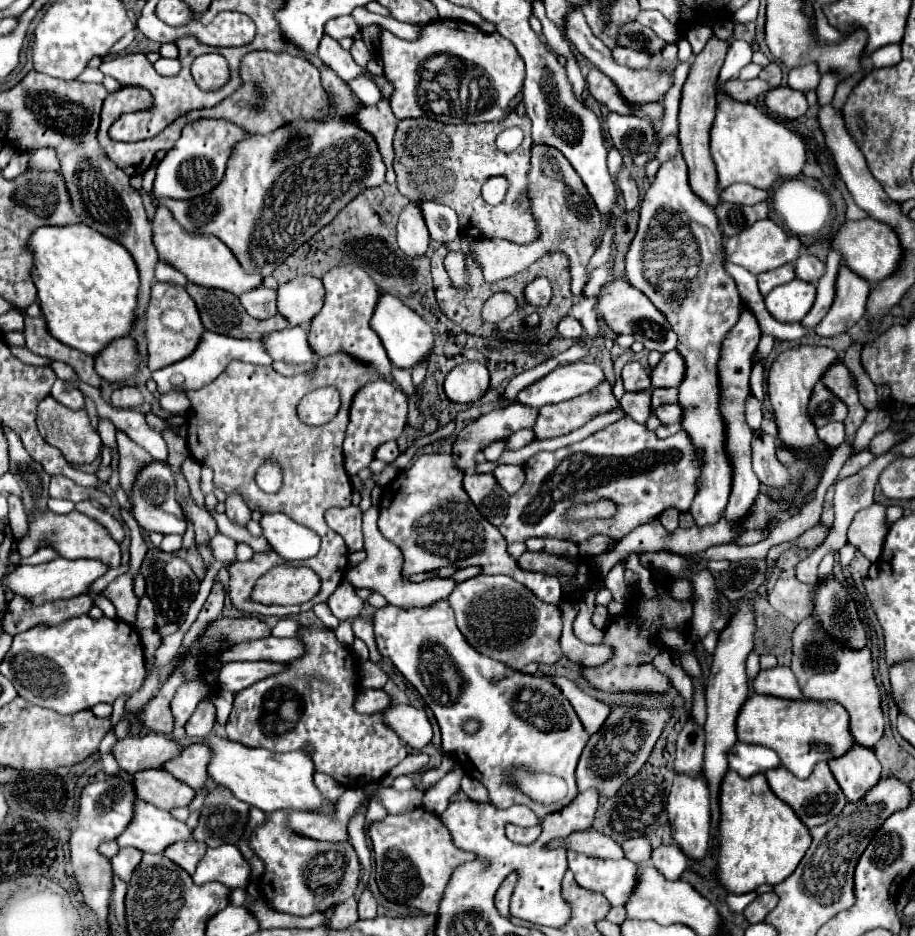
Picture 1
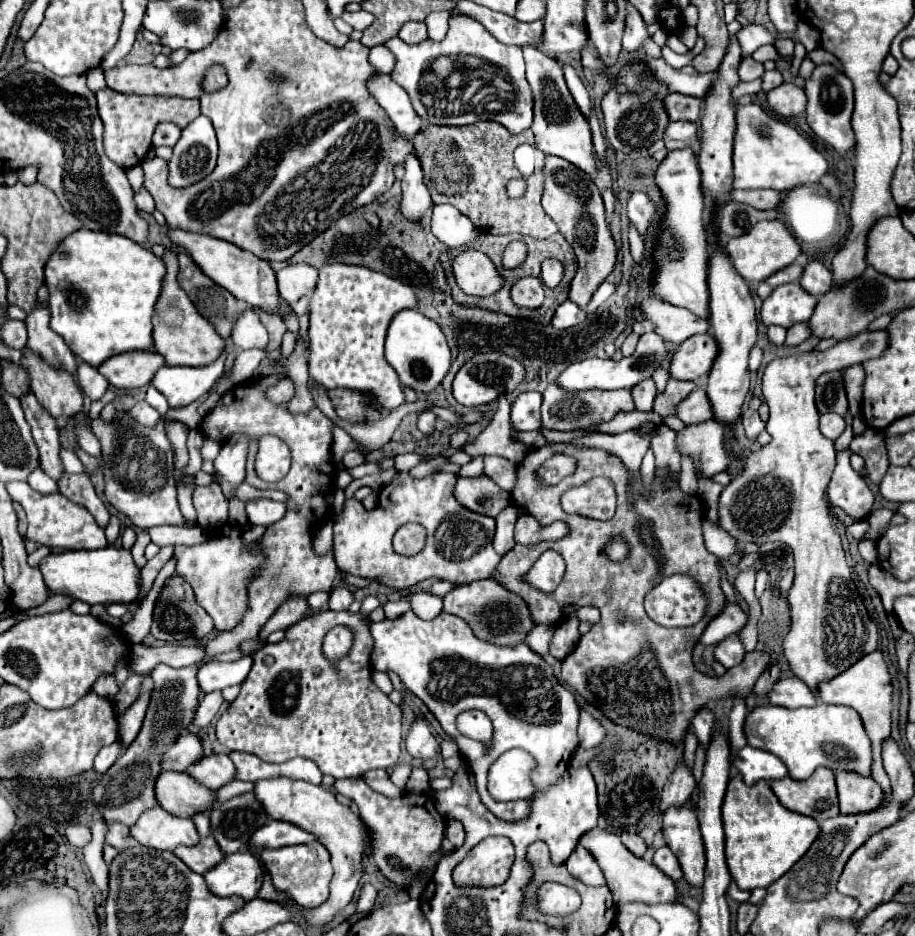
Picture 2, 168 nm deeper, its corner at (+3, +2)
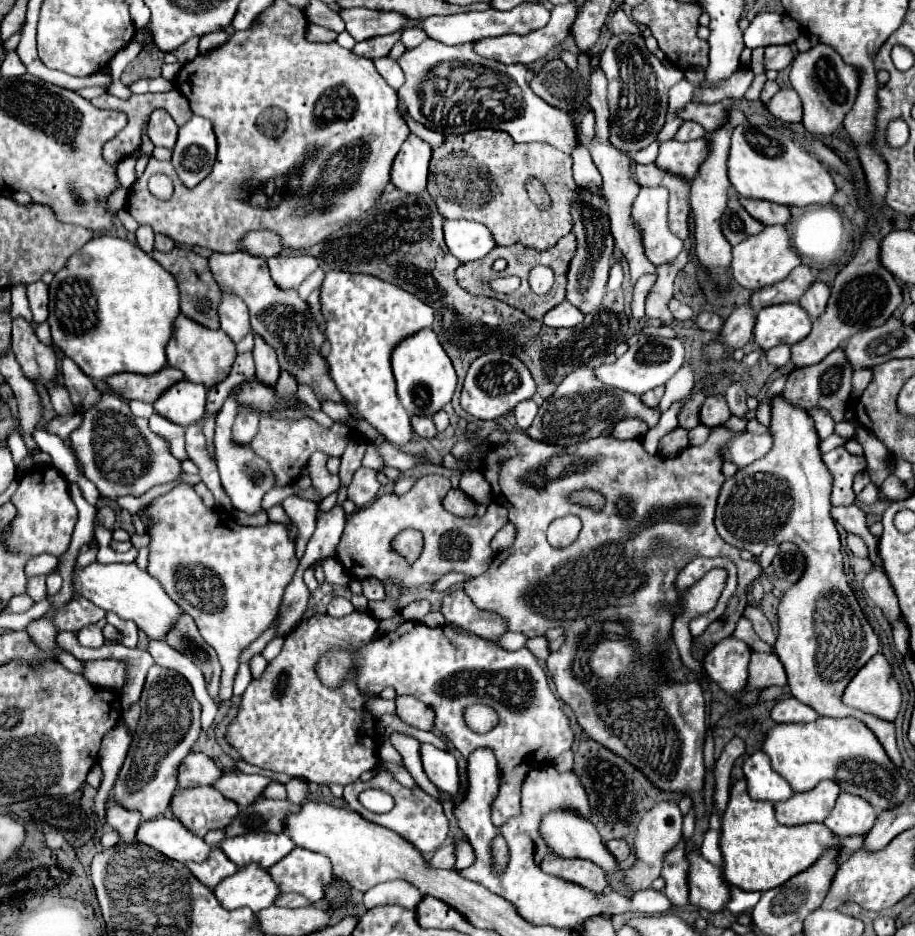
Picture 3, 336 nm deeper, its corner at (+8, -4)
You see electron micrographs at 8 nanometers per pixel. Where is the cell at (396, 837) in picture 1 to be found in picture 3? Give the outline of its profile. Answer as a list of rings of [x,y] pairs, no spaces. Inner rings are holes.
[[[387,769],[379,771],[379,773],[377,773],[371,781],[367,781],[367,783],[357,781],[357,783],[345,785],[345,795],[343,795],[343,799],[345,799],[345,801],[349,803],[349,807],[351,807],[353,811],[357,811],[361,817],[369,819],[371,823],[377,823],[377,825],[383,825],[383,827],[395,831],[395,833],[401,835],[405,841],[413,843],[413,847],[417,847],[421,853],[437,851],[439,845],[441,845],[441,843],[445,841],[445,837],[447,837],[449,821],[447,821],[447,817],[445,817],[445,813],[443,813],[441,803],[439,803],[437,799],[433,799],[431,795],[427,795],[425,791],[421,791],[419,787],[415,787],[415,789],[403,787],[401,783],[395,781],[395,777],[391,775],[391,771],[387,771]],[[365,789],[381,789],[381,791],[389,793],[389,795],[395,799],[395,807],[393,807],[389,813],[371,813],[371,811],[367,811],[367,809],[359,803],[359,799],[357,799],[359,793],[365,791]]]

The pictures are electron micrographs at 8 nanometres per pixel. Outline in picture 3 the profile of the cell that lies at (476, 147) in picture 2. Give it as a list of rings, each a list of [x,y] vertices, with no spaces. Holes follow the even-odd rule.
[[[477,129],[463,135],[445,135],[443,145],[433,149],[433,159],[429,163],[429,181],[427,191],[433,195],[437,203],[437,211],[445,219],[471,219],[483,223],[495,237],[499,245],[513,245],[521,243],[527,247],[535,247],[537,251],[553,247],[563,235],[571,231],[571,215],[569,203],[575,199],[575,183],[571,175],[573,159],[547,143],[515,143],[507,133],[495,129]],[[527,179],[539,179],[551,197],[549,209],[539,209],[527,195],[525,183]]]

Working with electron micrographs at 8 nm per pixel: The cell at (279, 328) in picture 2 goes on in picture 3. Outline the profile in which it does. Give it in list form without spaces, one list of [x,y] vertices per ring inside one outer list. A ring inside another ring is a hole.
[[[255,335],[253,359],[255,359],[255,367],[257,367],[257,377],[263,383],[275,385],[281,369],[277,363],[277,355],[273,355],[273,347],[267,347],[267,343],[261,339],[261,335]]]

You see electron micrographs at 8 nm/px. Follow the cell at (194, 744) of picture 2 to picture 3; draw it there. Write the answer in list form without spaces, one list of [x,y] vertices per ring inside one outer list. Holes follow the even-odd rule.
[[[191,751],[177,771],[179,787],[199,787],[199,785],[213,785],[221,775],[221,769],[209,759],[205,753]]]

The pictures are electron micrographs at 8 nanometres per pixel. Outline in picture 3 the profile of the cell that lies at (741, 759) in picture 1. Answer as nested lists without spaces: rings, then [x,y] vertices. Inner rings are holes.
[[[757,751],[745,759],[743,773],[747,779],[747,791],[749,791],[751,799],[777,803],[777,801],[785,801],[785,799],[789,799],[789,795],[793,795],[789,783],[771,769],[767,755],[761,751]]]

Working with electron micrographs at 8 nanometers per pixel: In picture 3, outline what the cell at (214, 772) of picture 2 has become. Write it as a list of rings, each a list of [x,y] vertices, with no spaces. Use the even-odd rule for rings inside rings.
[[[223,771],[221,779],[217,779],[217,783],[213,787],[219,793],[223,793],[227,799],[233,799],[239,807],[247,807],[263,793],[267,783],[269,783],[269,777],[263,777],[263,775],[247,775],[241,771]]]

